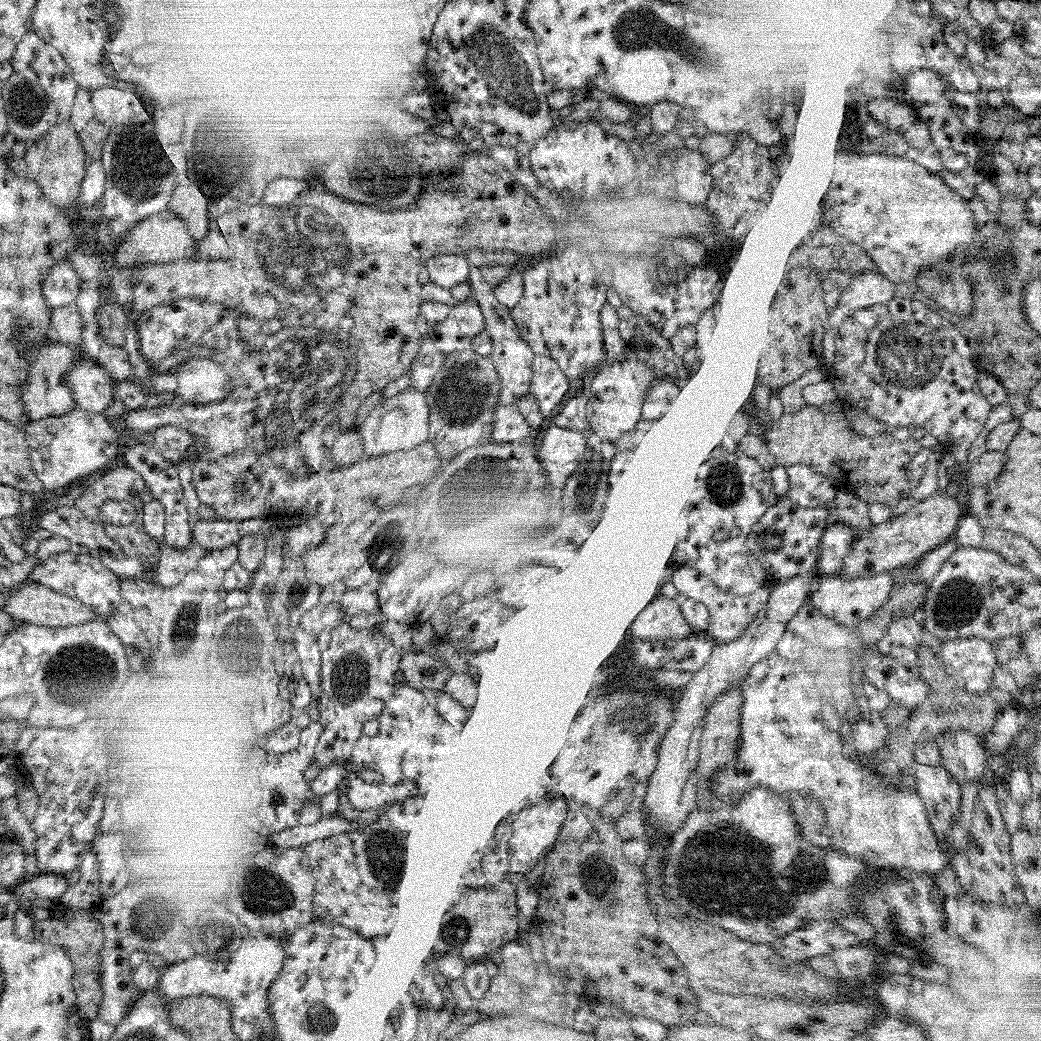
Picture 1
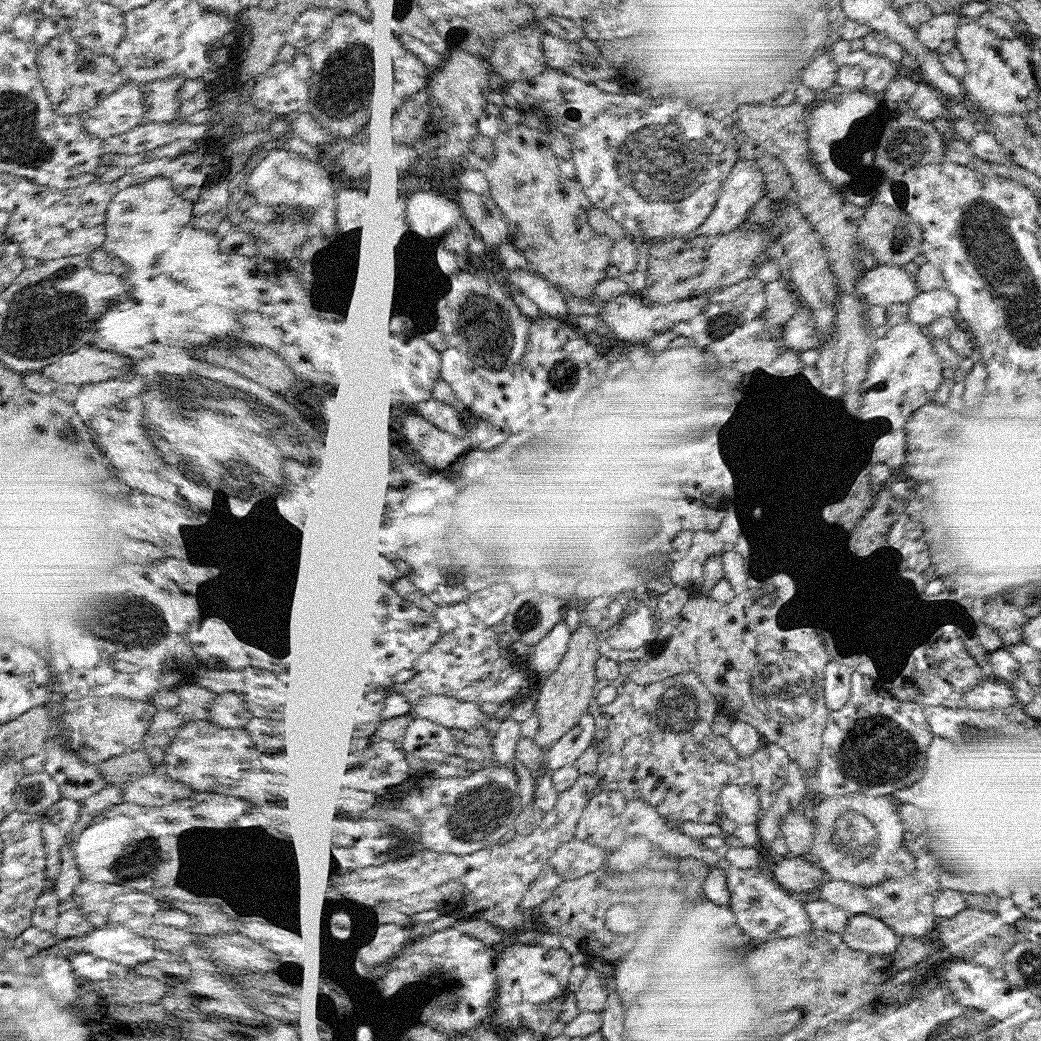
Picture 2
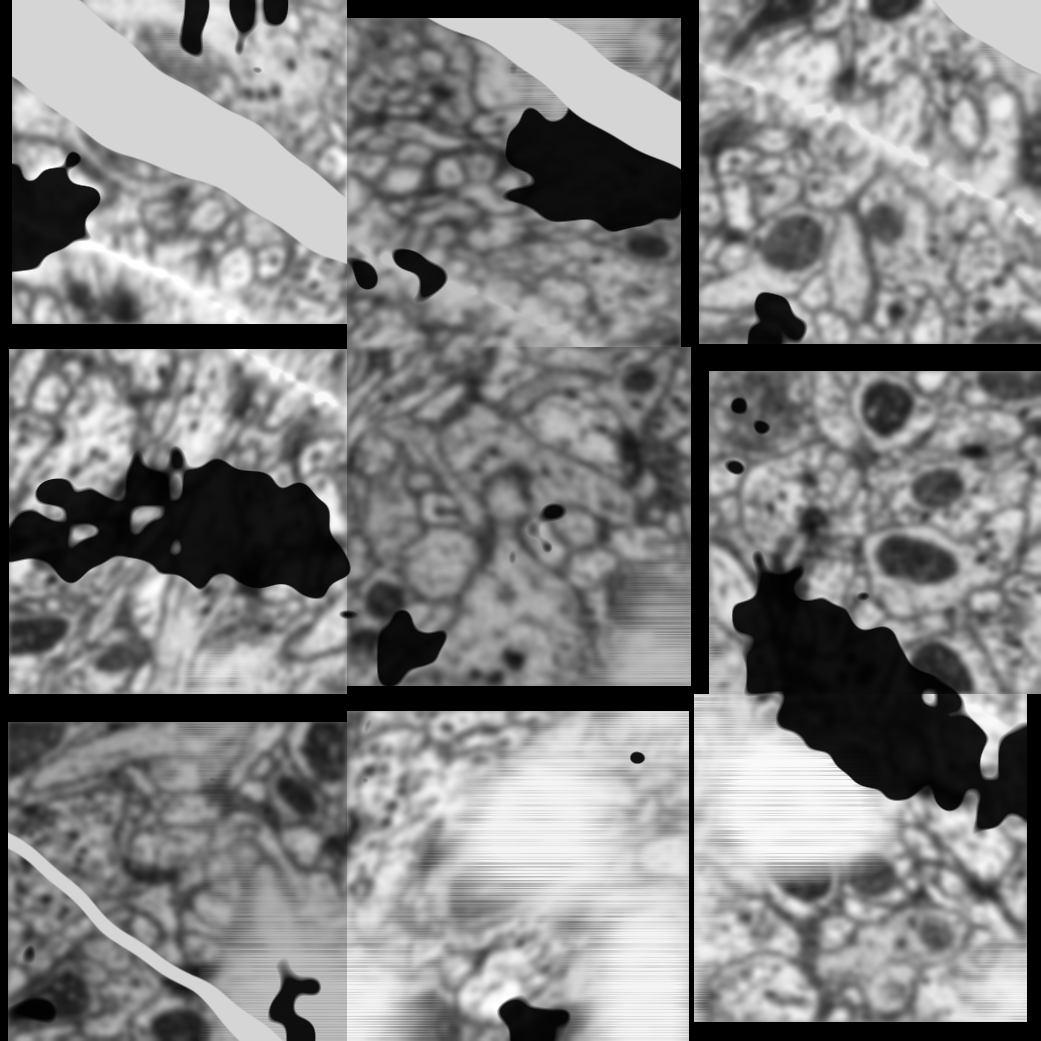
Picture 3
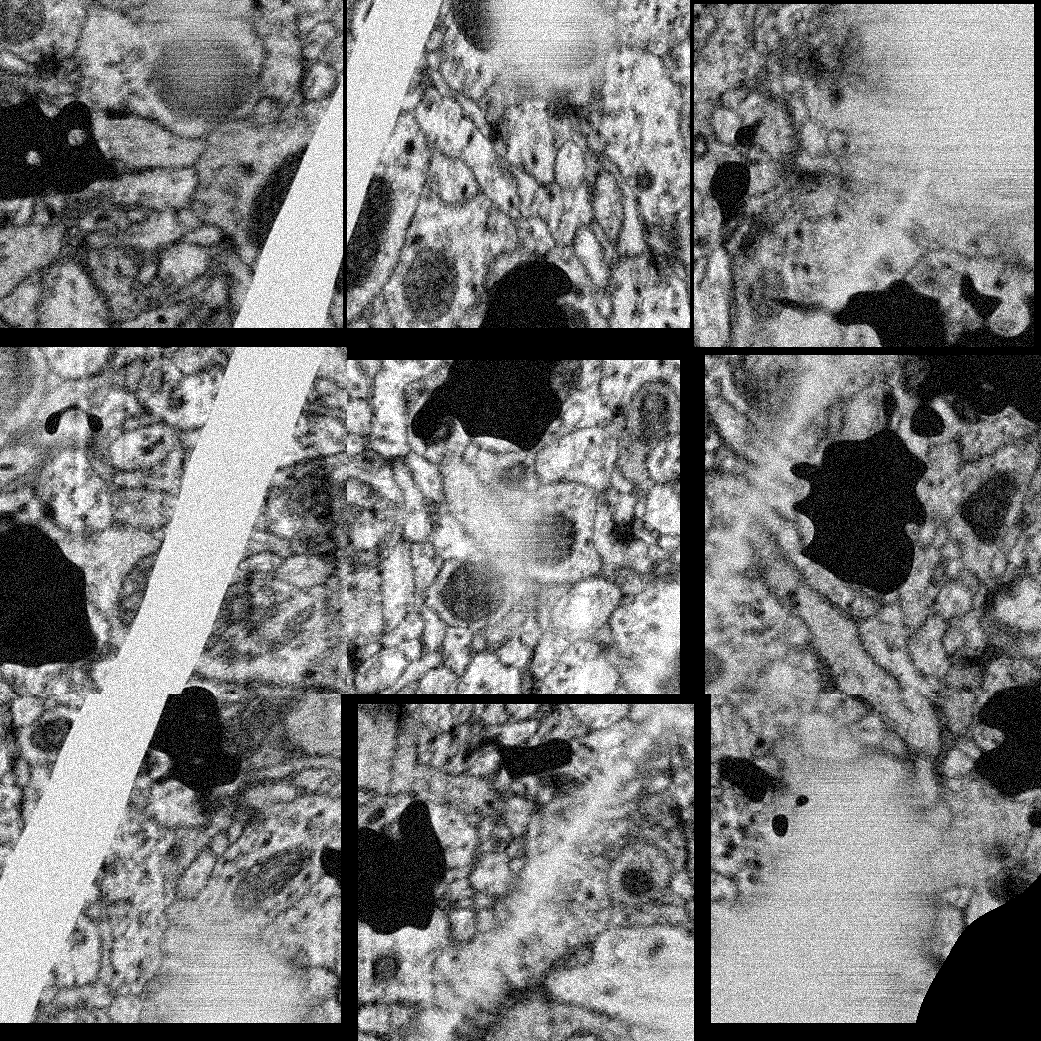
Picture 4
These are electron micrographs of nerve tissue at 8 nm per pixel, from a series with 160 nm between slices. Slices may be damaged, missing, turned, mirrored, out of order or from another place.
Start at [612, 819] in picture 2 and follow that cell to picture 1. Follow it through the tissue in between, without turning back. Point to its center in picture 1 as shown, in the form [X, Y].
[219, 533]

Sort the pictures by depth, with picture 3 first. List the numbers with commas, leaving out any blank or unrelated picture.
3, 4, 1, 2

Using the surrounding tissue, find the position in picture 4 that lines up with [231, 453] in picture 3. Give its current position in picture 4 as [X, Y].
[455, 795]

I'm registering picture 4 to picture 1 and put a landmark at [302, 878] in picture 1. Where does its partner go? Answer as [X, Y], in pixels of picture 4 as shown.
[591, 81]

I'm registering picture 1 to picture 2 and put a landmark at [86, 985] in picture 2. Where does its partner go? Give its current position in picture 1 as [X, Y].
[16, 861]

